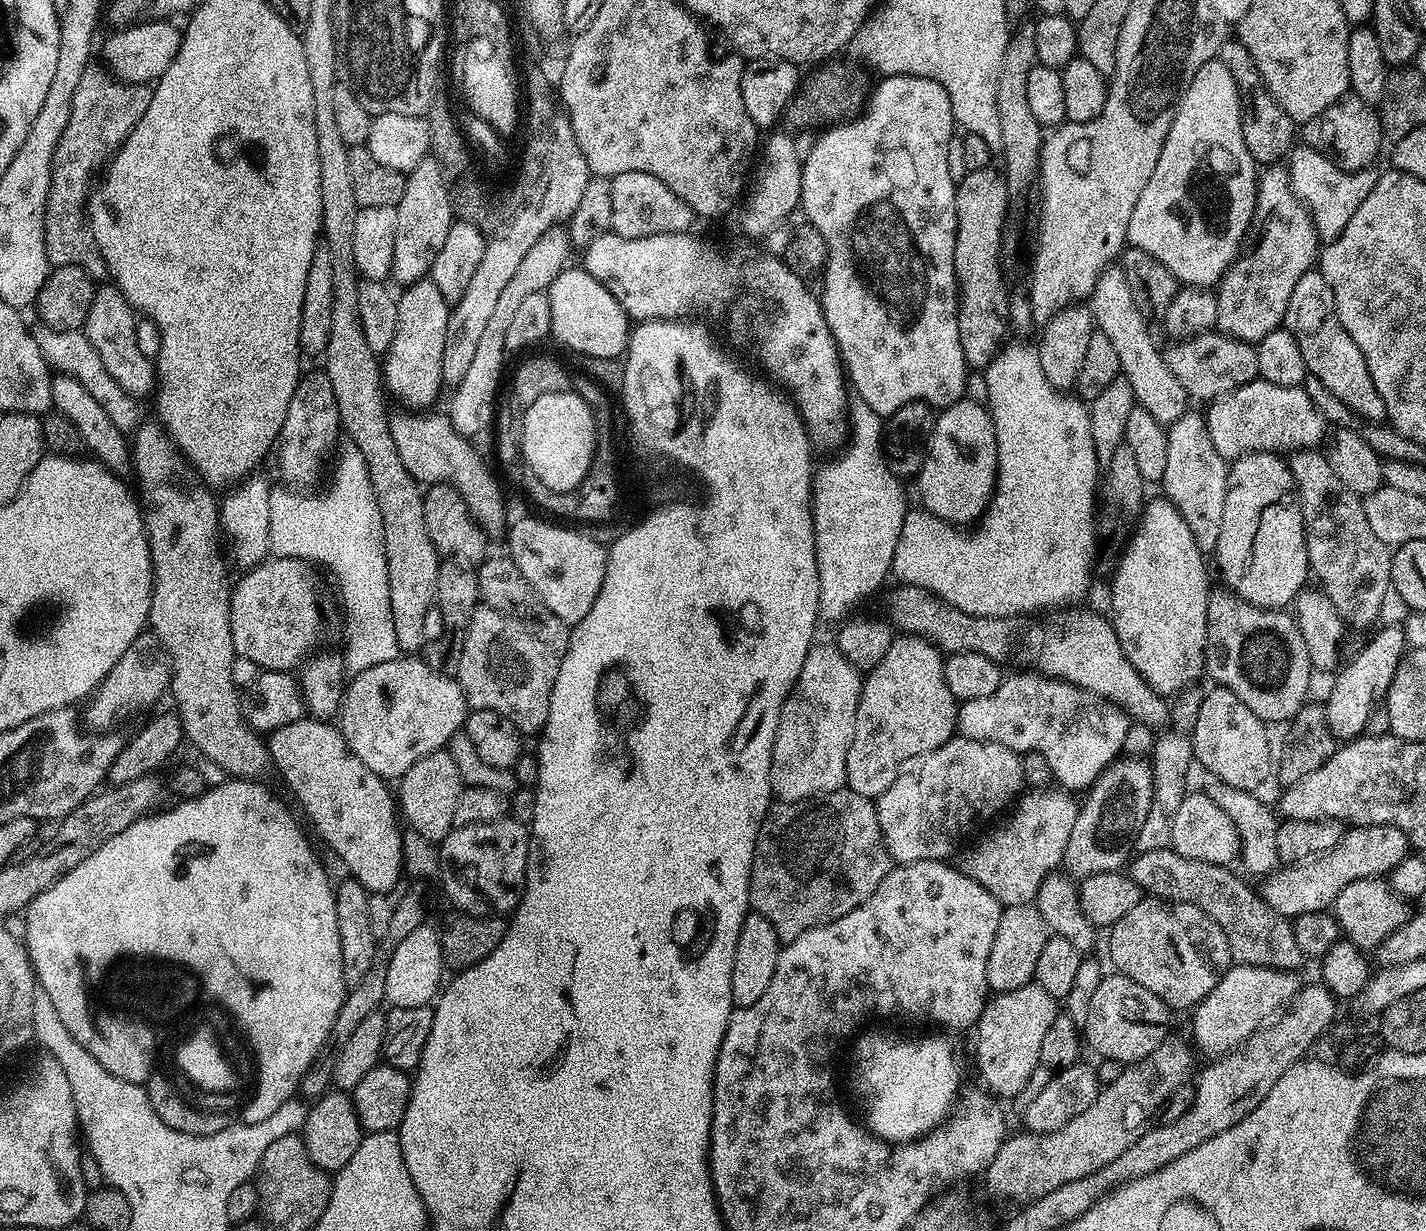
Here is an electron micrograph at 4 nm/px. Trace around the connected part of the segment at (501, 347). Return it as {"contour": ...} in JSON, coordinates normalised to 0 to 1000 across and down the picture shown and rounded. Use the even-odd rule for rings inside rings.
{"contour":[[[393,184],[387,185],[383,190],[380,190],[377,197],[374,197],[372,206],[369,206],[369,210],[366,211],[366,216],[363,216],[360,226],[358,226],[357,232],[352,236],[344,262],[341,264],[341,269],[335,278],[332,292],[327,301],[327,307],[324,307],[324,310],[319,313],[316,318],[318,318],[317,326],[314,328],[313,337],[314,342],[318,346],[318,349],[321,349],[321,353],[333,356],[336,351],[339,351],[342,348],[343,350],[346,347],[349,331],[348,318],[351,315],[351,305],[353,302],[353,289],[355,290],[355,267],[357,266],[363,249],[366,249],[367,244],[371,239],[382,236],[388,229],[388,226],[391,226],[391,223],[396,220],[399,214],[398,205],[400,206],[400,199],[398,188]]]}

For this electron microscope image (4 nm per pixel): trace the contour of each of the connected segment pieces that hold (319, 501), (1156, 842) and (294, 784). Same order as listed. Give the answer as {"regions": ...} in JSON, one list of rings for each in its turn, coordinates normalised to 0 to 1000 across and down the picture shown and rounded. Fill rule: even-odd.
{"regions":[[[[241,359],[238,361],[235,374],[236,381],[228,400],[217,399],[214,401],[199,395],[191,396],[189,448],[191,452],[206,453],[219,459],[228,458],[236,467],[241,500],[245,504],[241,510],[244,521],[240,529],[240,542],[245,550],[248,550],[254,548],[254,544],[259,544],[259,541],[281,535],[282,530],[273,499],[268,418],[265,418],[257,372],[254,372],[251,362]]],[[[832,561],[829,562],[823,571],[820,577],[821,586],[830,593],[829,595],[816,594],[809,602],[809,609],[806,613],[809,633],[810,635],[810,645],[808,649],[806,661],[804,662],[804,668],[802,669],[801,674],[799,675],[797,682],[796,691],[797,693],[803,692],[804,690],[815,690],[821,686],[822,671],[823,661],[826,658],[826,655],[830,651],[833,641],[832,641],[832,632],[837,623],[837,615],[836,613],[835,599],[831,595],[835,592],[836,588],[839,586],[840,577],[842,574],[842,565],[837,561]],[[811,669],[819,671],[818,673],[811,673]]],[[[214,583],[212,585],[207,585],[197,591],[193,591],[189,595],[187,595],[187,604],[188,605],[188,617],[196,626],[198,633],[202,636],[203,643],[208,646],[208,650],[210,652],[210,656],[215,662],[219,665],[219,669],[222,672],[223,678],[227,682],[227,686],[244,704],[243,711],[246,714],[256,721],[259,726],[272,726],[274,725],[274,721],[280,716],[281,712],[283,708],[283,682],[282,680],[282,669],[279,665],[279,653],[276,649],[276,643],[271,640],[270,631],[262,629],[262,626],[259,626],[259,622],[257,622],[246,609],[244,608],[244,604],[241,602],[241,598],[239,596],[238,591],[235,587],[231,587],[227,583]]]]}

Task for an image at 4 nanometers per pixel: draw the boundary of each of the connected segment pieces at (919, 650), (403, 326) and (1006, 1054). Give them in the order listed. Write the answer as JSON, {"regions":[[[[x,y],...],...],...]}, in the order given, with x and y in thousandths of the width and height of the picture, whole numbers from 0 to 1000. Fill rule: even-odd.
{"regions":[[[[631,515],[619,538],[605,550],[599,596],[593,613],[593,637],[598,643],[609,648],[618,647],[635,621],[658,609],[671,597],[672,570],[663,557],[662,537],[659,527],[647,517]]],[[[302,226],[285,232],[280,238],[279,268],[276,268],[276,278],[273,278],[268,289],[268,312],[273,319],[281,325],[286,333],[300,333],[309,322],[311,312],[310,307],[310,284],[313,284],[313,265],[316,248],[304,232]]],[[[724,798],[714,804],[708,804],[696,808],[690,816],[690,823],[683,833],[684,838],[684,868],[687,870],[689,883],[699,892],[708,890],[712,892],[722,877],[727,868],[730,867],[729,854],[731,843],[734,843],[734,837],[742,825],[742,812],[734,806],[729,799]]]]}

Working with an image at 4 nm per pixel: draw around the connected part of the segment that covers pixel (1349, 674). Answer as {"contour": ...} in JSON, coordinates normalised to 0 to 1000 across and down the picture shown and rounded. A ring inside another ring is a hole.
{"contour":[[[984,509],[971,510],[968,513],[961,514],[962,521],[936,547],[937,556],[931,562],[931,569],[928,569],[928,579],[931,591],[937,598],[938,602],[945,603],[951,600],[959,591],[961,580],[971,571],[975,554],[978,554],[978,548],[985,534],[986,524]]]}

